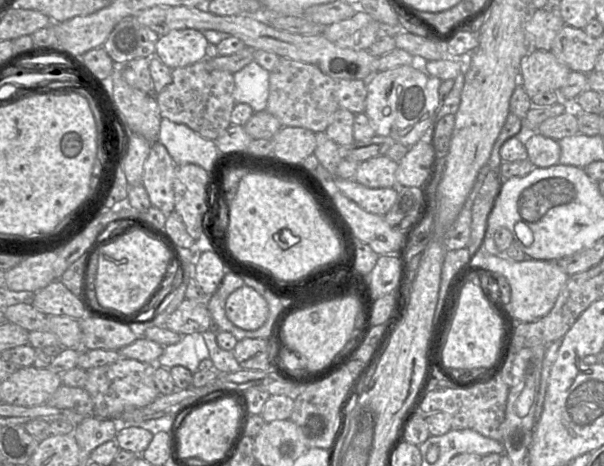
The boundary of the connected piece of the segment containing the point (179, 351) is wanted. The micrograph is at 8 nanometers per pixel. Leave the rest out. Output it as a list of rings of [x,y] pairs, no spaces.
[[[201,333],[184,335],[178,343],[163,347],[163,353],[157,359],[156,365],[166,369],[183,366],[195,373],[199,363],[209,358],[209,351]]]

